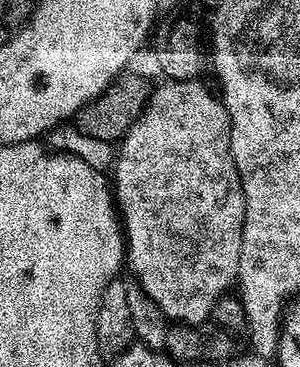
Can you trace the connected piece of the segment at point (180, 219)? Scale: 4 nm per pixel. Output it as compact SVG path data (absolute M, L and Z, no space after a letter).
M172 79L164 80L164 85L159 85L150 90L149 96L147 98L147 104L144 105L143 110L139 112L138 119L132 123L129 128L127 128L127 132L123 134L121 138L121 144L123 146L120 149L117 149L117 156L114 158L113 161L113 169L115 165L115 191L113 190L115 201L117 204L118 212L121 214L121 227L122 230L125 232L125 257L128 261L129 267L131 265L132 269L135 271L133 273L134 278L139 282L140 286L144 289L145 293L155 303L157 303L157 307L161 309L167 319L175 320L176 322L183 323L189 325L199 325L206 316L209 317L212 314L215 302L219 300L220 297L224 296L228 292L227 289L230 287L232 288L233 282L236 280L237 274L239 272L239 256L241 255L241 235L243 234L243 216L245 215L245 205L243 203L243 192L241 191L241 183L239 182L239 176L237 175L237 167L233 163L233 155L231 154L231 118L227 116L227 108L223 105L222 100L218 96L215 97L213 94L210 93L209 90L206 89L205 86L202 85L202 80L199 79L190 79L188 81L175 81Z

